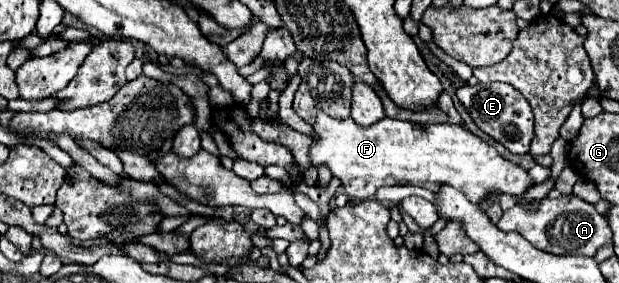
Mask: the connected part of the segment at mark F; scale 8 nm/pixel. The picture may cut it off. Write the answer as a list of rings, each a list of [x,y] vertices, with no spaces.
[[[318,112],[314,118],[314,124],[312,124],[312,132],[314,132],[310,136],[312,144],[310,144],[310,152],[308,152],[310,164],[314,168],[326,166],[332,172],[332,176],[342,180],[344,192],[354,200],[372,198],[380,186],[414,185],[436,192],[440,184],[448,184],[448,186],[454,186],[456,190],[460,190],[468,200],[474,200],[474,202],[480,202],[490,192],[498,190],[502,194],[516,196],[518,202],[524,204],[528,200],[524,200],[522,194],[526,192],[528,186],[534,184],[526,170],[504,160],[496,152],[496,148],[488,146],[484,140],[470,134],[468,130],[462,130],[462,126],[458,126],[458,124],[426,124],[424,126],[424,124],[402,122],[402,120],[384,116],[382,120],[378,120],[372,126],[360,126],[352,118],[336,120],[336,118],[326,116],[324,112]]]

